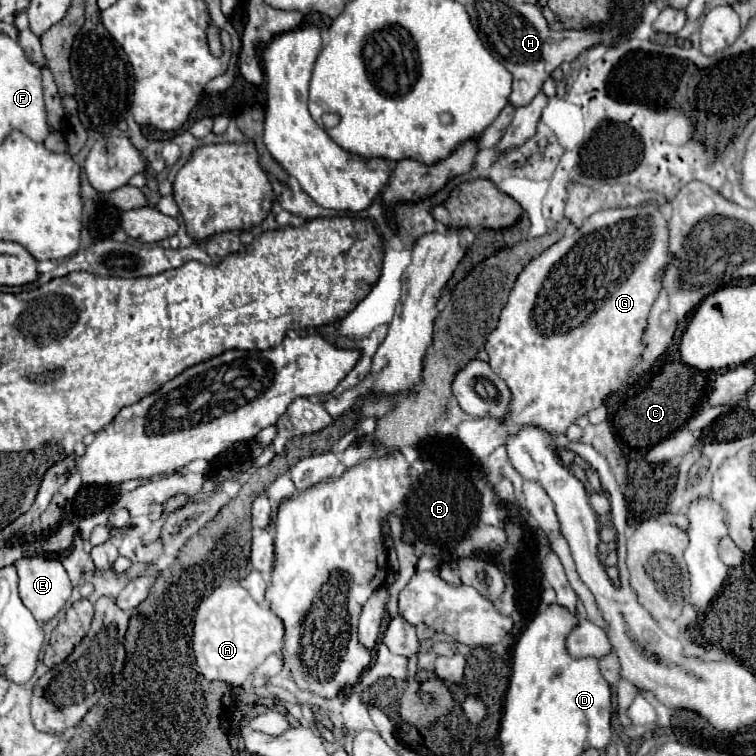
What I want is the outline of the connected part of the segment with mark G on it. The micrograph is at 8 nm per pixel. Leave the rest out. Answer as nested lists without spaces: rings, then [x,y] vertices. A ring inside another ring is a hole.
[[[655,200],[635,208],[599,210],[571,236],[549,246],[521,270],[501,310],[497,328],[485,342],[489,366],[511,390],[505,420],[475,418],[457,428],[459,442],[471,450],[475,458],[487,458],[525,426],[537,426],[551,438],[557,438],[565,434],[579,416],[599,408],[609,394],[631,380],[645,348],[643,334],[651,306],[663,288],[667,266],[675,260],[675,254],[667,248],[667,238],[667,218]]]

